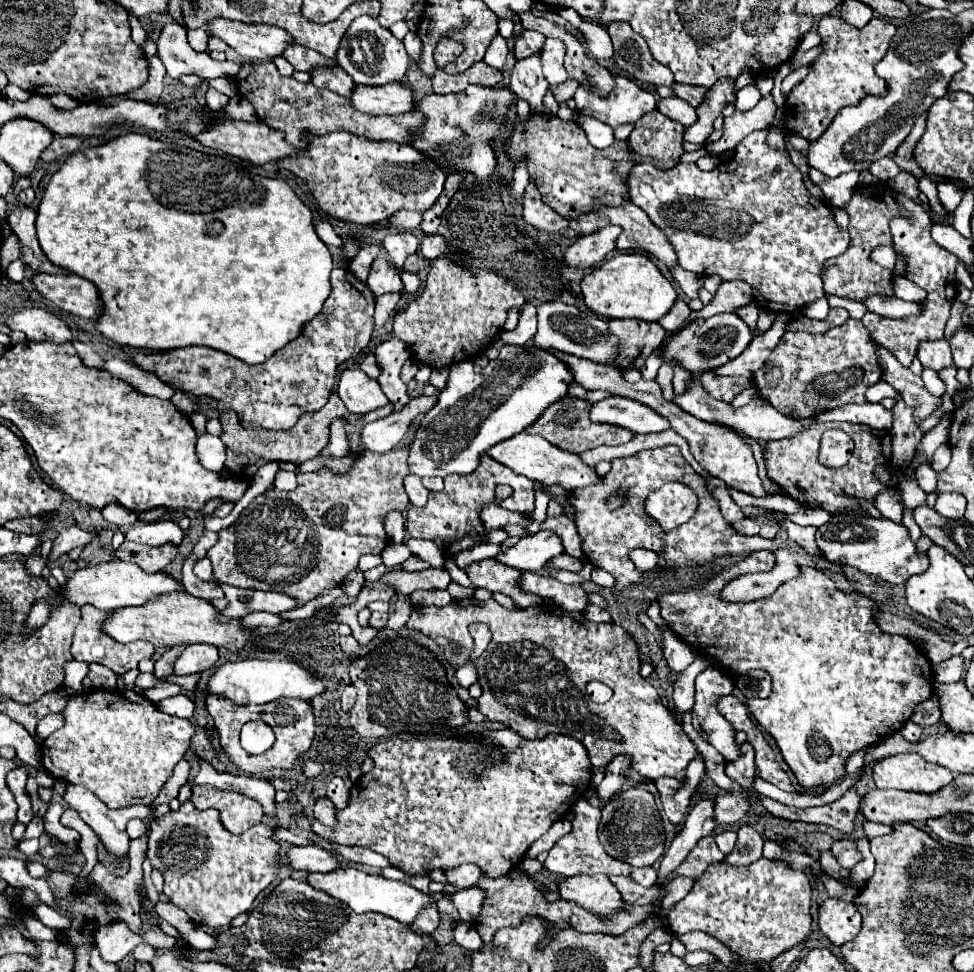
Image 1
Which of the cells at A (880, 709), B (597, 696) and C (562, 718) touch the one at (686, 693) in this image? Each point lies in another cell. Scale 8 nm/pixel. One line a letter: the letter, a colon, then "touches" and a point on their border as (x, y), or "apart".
A: touches (708, 656)
B: apart
C: touches (675, 718)

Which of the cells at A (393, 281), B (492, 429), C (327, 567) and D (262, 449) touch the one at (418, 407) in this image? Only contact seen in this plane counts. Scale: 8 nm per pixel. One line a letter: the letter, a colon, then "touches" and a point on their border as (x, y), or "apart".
A: apart
B: touches (428, 411)
C: touches (381, 452)
D: touches (361, 439)

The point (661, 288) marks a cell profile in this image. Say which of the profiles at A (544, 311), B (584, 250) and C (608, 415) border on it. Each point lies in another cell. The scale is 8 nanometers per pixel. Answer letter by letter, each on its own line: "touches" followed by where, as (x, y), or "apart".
A: touches (596, 314)
B: touches (601, 263)
C: apart

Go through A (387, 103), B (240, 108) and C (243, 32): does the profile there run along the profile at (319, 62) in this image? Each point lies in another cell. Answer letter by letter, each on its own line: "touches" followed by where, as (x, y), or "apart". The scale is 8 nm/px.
A: apart
B: apart
C: touches (287, 46)

